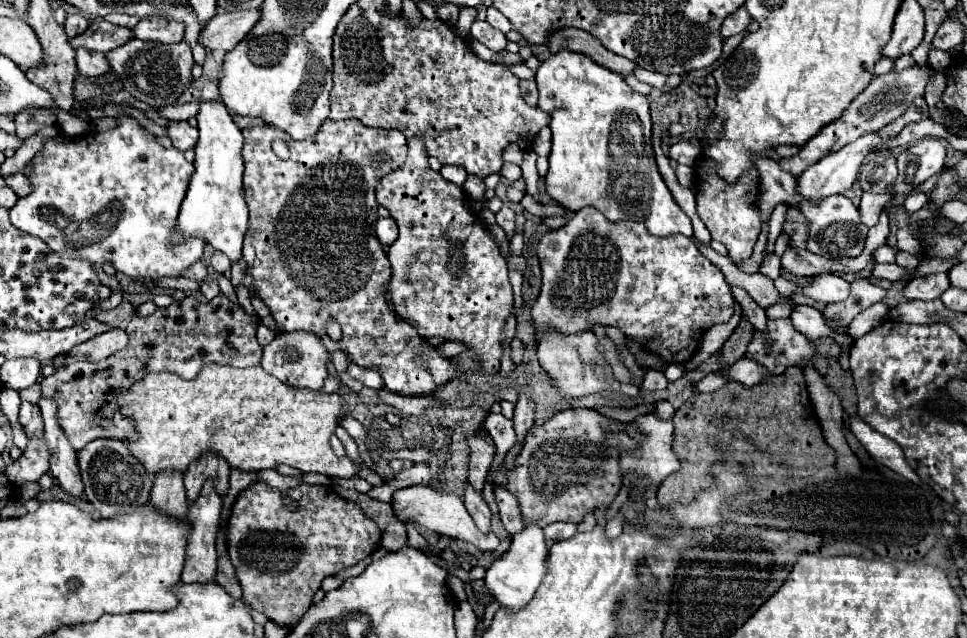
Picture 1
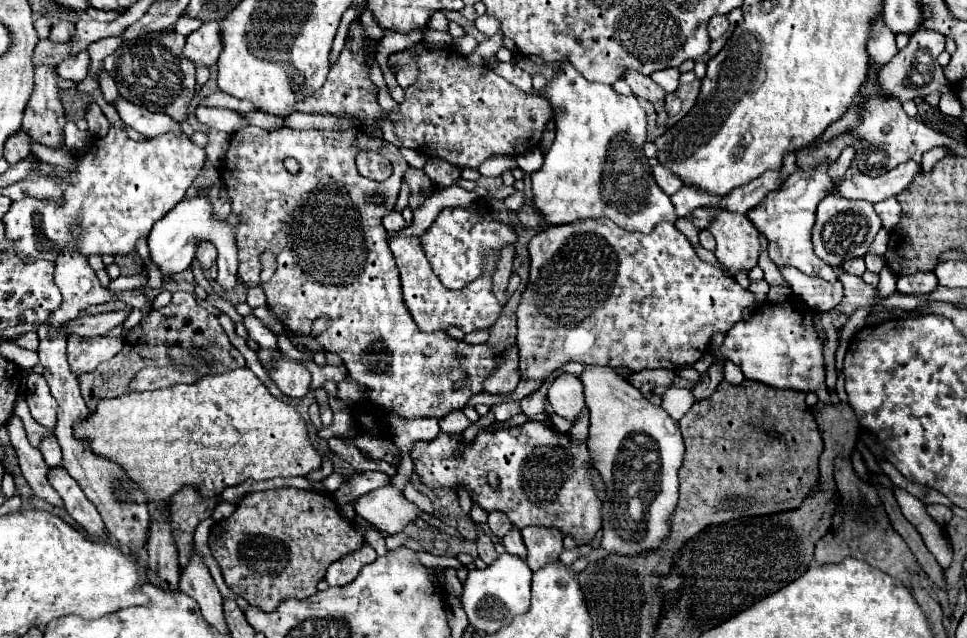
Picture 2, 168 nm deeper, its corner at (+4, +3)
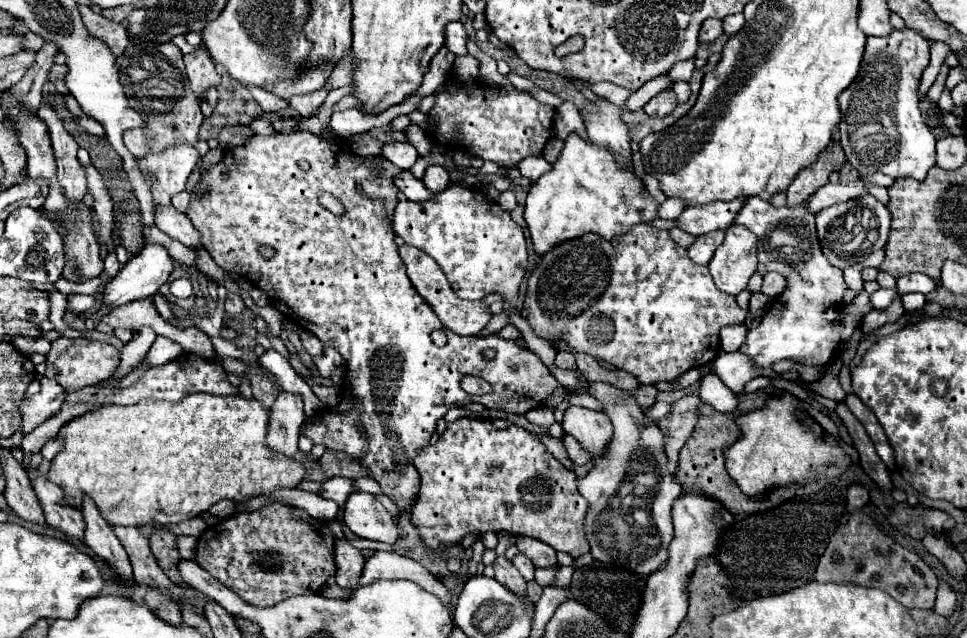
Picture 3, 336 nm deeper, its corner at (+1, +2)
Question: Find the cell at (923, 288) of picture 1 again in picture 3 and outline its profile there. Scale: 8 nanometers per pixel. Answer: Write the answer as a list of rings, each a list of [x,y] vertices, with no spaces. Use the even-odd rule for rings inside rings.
[[[907,274],[907,276],[901,276],[897,278],[897,292],[903,296],[903,294],[909,294],[909,292],[921,292],[921,294],[929,294],[937,288],[935,280],[925,276],[925,274]]]

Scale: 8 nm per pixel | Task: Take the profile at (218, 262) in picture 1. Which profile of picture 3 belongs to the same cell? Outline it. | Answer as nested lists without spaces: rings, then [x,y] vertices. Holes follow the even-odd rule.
[[[173,206],[169,208],[155,208],[155,226],[169,234],[171,238],[179,240],[181,244],[189,248],[199,248],[201,244],[201,234],[195,230],[191,220],[185,214],[179,214]]]

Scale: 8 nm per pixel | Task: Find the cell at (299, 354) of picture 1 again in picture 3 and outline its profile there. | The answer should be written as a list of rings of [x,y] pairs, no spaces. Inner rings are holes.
[[[281,392],[271,408],[269,434],[265,438],[265,442],[269,442],[269,448],[273,448],[273,452],[295,456],[299,452],[297,438],[303,420],[305,412],[303,412],[301,394]]]

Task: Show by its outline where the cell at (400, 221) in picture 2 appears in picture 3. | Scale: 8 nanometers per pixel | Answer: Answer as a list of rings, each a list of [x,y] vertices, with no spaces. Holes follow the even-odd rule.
[[[449,186],[423,204],[399,202],[393,214],[393,230],[441,266],[459,298],[481,300],[489,292],[499,292],[507,302],[517,302],[519,284],[527,270],[523,228],[481,190]]]

